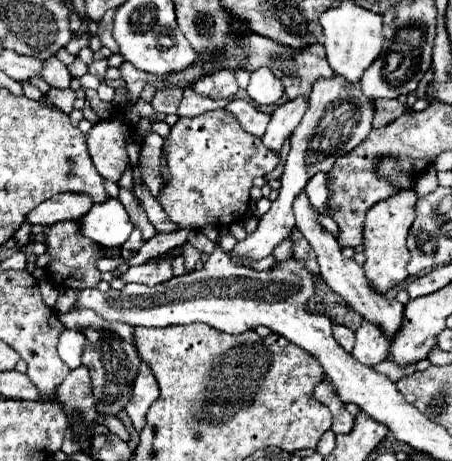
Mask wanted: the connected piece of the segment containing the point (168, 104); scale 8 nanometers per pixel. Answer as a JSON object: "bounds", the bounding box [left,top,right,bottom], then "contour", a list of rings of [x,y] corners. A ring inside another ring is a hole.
{"bounds":[153,88,183,114],"contour":[[[181,88],[157,90],[157,94],[155,94],[155,98],[153,98],[153,108],[155,108],[155,112],[175,114],[181,98],[183,98],[183,90],[181,90]]]}

